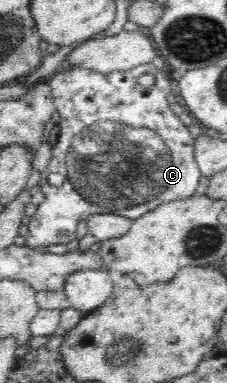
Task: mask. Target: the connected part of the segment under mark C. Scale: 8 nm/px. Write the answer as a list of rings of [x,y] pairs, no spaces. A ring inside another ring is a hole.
[[[147,63],[128,71],[119,71],[104,75],[103,73],[94,73],[91,69],[84,69],[83,67],[73,65],[73,67],[64,66],[58,69],[54,74],[53,79],[48,83],[51,86],[53,101],[55,102],[57,113],[61,116],[61,120],[58,124],[53,126],[47,137],[47,142],[52,146],[52,156],[48,166],[42,171],[40,181],[38,182],[39,187],[41,187],[44,193],[45,200],[37,207],[37,213],[30,217],[30,222],[27,225],[27,246],[35,250],[35,247],[49,247],[49,245],[57,245],[58,243],[67,245],[70,241],[75,239],[75,230],[77,225],[79,225],[79,221],[82,219],[86,220],[91,215],[105,213],[125,216],[134,220],[157,209],[162,204],[187,199],[195,195],[197,185],[199,185],[199,179],[201,179],[202,176],[201,170],[197,165],[197,160],[195,160],[194,143],[196,139],[191,136],[187,126],[181,122],[179,116],[177,116],[169,106],[167,97],[169,97],[169,93],[175,91],[175,89],[171,89],[166,69],[158,69],[153,66],[152,63]],[[143,75],[155,76],[155,83],[149,88],[143,87],[143,85],[139,83],[139,77]]]

